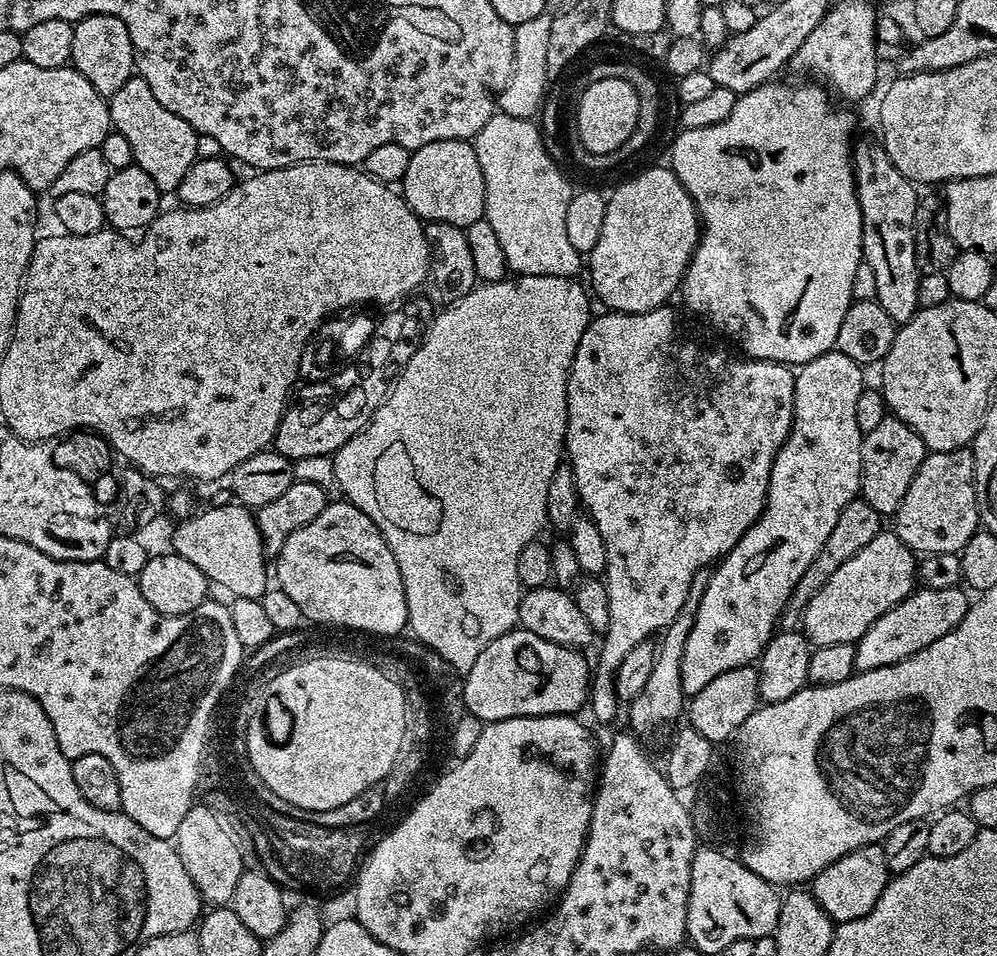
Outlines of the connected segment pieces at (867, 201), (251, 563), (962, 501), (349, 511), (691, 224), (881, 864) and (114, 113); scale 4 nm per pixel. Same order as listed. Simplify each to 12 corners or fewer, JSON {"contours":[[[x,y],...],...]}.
{"contours":[[[884,145],[852,149],[862,260],[877,302],[903,326],[922,275],[918,188]],[[231,503],[181,519],[171,551],[215,587],[270,588],[255,515]],[[971,451],[928,452],[894,513],[913,553],[981,527]],[[343,498],[286,538],[278,587],[303,617],[400,620],[386,538]],[[671,167],[607,197],[605,309],[669,303],[702,225]],[[880,844],[853,848],[811,881],[833,922],[870,914],[890,879]],[[133,74],[108,100],[134,163],[175,193],[198,133]]]}

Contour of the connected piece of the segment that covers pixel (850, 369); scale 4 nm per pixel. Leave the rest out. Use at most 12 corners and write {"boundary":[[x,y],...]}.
{"boundary":[[865,369],[795,373],[764,510],[708,576],[678,677],[751,665],[860,491]]}

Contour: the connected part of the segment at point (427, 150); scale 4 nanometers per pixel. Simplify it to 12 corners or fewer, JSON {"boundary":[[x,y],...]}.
{"boundary":[[467,140],[409,155],[402,195],[421,221],[484,219],[484,179]]}

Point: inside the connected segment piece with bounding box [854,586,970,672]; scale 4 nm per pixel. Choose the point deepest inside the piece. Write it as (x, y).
(915, 623)

